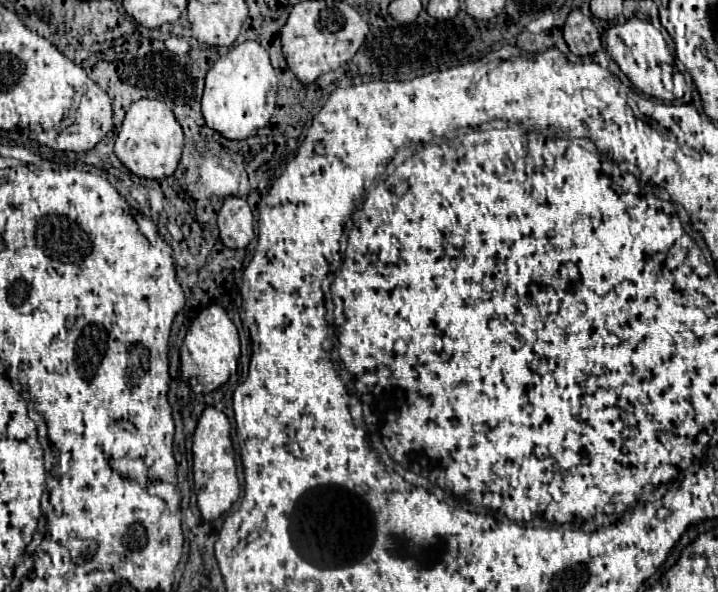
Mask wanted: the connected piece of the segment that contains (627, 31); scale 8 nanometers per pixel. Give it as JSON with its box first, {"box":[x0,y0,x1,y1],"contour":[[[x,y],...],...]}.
{"box":[606,18,686,100],"contour":[[[629,18],[623,26],[613,26],[606,32],[606,51],[631,80],[631,84],[647,96],[659,100],[679,100],[686,92],[683,74],[675,68],[675,58],[667,48],[663,34],[651,24],[639,18]]]}

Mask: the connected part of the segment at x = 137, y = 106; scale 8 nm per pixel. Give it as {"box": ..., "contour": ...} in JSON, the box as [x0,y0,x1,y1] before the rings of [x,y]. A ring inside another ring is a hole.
{"box":[115,98,183,178],"contour":[[[141,98],[131,104],[115,138],[115,156],[139,178],[167,178],[175,172],[183,150],[183,130],[161,100]]]}

